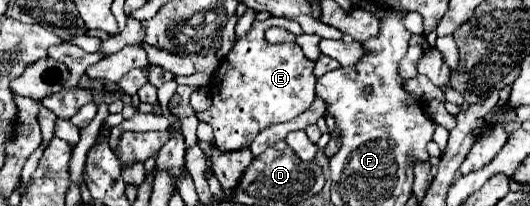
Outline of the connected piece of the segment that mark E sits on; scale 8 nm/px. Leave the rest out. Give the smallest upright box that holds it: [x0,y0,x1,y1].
[197,18,317,150]

